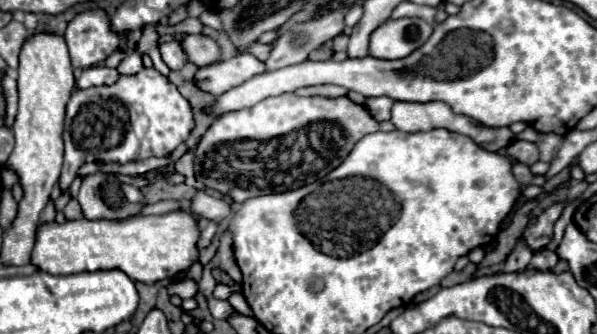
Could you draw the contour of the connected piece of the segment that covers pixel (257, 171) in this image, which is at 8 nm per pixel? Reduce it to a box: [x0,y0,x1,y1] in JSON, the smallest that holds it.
[194,94,380,204]

